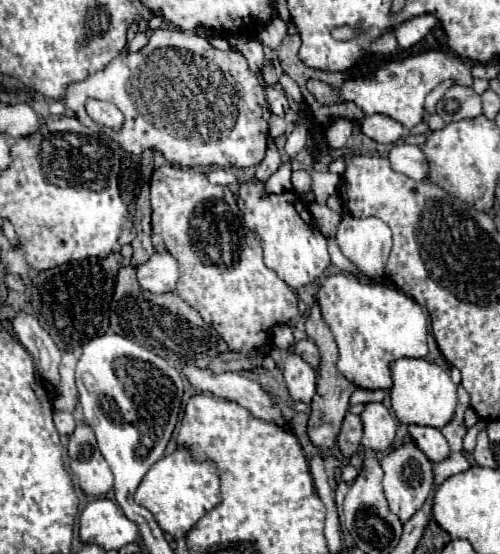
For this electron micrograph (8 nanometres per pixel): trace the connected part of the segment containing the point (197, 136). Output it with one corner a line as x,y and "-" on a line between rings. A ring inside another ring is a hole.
181,29
153,31
149,43
139,53
121,53
103,71
91,75
81,83
69,85
65,103
83,125
93,127
93,131
107,133
121,145
121,149
139,155
145,149
153,147
161,151
167,161
177,163
181,167
217,165
217,167
247,169
247,167
259,165
267,151
271,111
269,111
267,97
261,83
247,69
247,59
241,55
237,47
231,47
229,51
219,51
207,39
197,37
191,31
189,33
-
87,97
113,103
125,115
123,127
119,131
113,131
113,129
105,131
101,125
97,125
85,113

